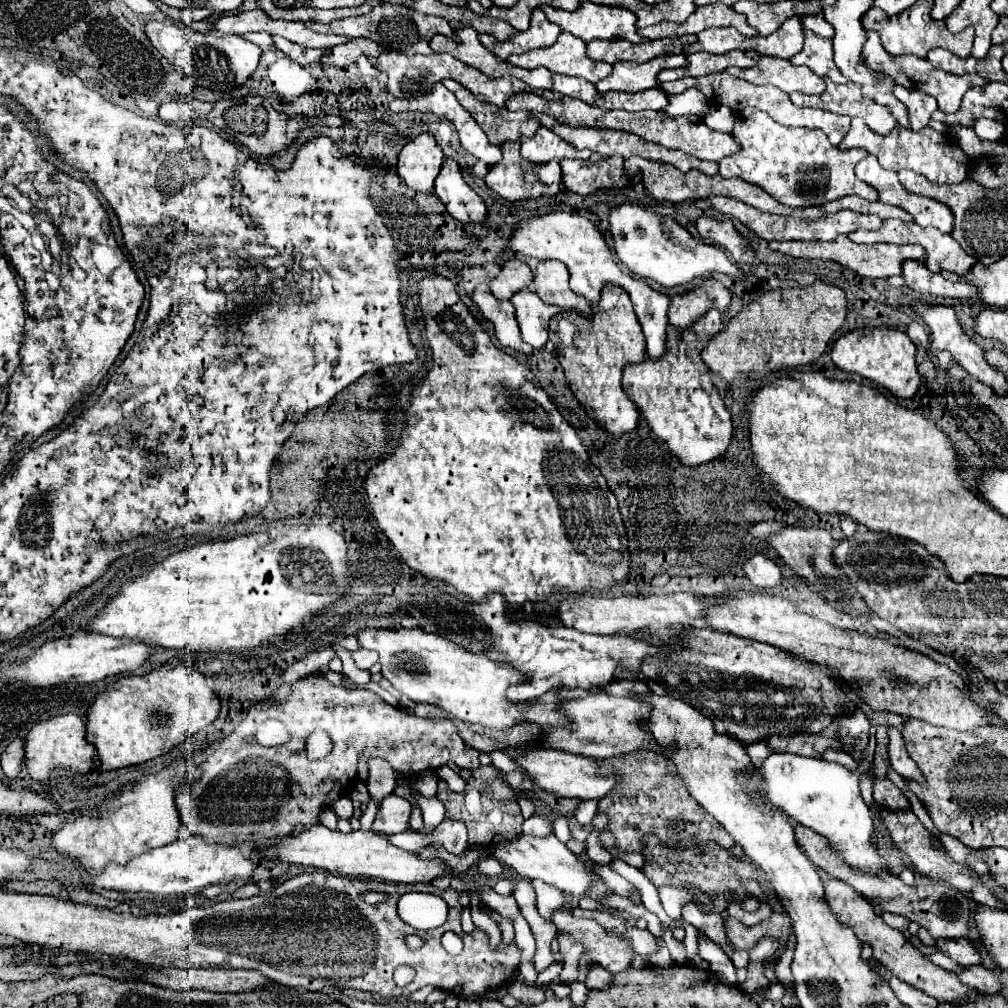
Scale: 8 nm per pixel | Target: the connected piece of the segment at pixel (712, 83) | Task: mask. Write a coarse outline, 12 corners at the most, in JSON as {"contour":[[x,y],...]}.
{"contour":[[728,72],[664,82],[666,94],[700,88],[712,106],[754,106],[784,126],[820,128],[832,146],[850,116],[798,108],[788,94]]}

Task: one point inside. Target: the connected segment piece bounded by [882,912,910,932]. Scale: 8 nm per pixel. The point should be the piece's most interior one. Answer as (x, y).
(895, 921)

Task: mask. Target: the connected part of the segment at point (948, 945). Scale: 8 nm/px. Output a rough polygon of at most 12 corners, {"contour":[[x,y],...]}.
{"contour":[[938,940],[936,946],[960,964],[982,964],[972,940]]}

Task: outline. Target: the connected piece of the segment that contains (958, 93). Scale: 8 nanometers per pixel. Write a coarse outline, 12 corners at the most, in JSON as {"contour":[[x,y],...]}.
{"contour":[[868,32],[864,62],[908,90],[938,98],[956,112],[970,86],[988,80],[956,76],[926,58],[892,56]]}

